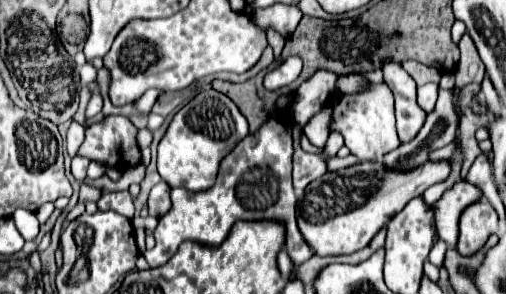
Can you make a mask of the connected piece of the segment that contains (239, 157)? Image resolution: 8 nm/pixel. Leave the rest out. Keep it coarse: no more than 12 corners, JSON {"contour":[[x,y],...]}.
{"contour":[[270,117],[200,193],[172,189],[150,267],[182,241],[220,245],[244,221],[286,223],[294,265],[296,225],[292,133]]}

